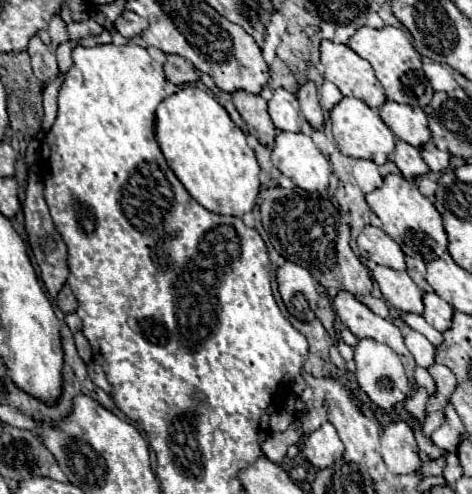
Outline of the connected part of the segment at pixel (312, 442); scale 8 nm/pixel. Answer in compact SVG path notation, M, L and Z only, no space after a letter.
M327 421L313 433L303 439L301 453L309 459L309 463L317 469L333 465L343 455L343 443L335 431L335 427Z

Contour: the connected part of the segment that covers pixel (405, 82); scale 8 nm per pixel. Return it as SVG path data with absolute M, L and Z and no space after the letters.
M361 27L347 43L359 57L371 63L377 79L381 81L385 95L389 101L397 103L407 103L407 105L417 105L425 107L429 105L433 97L433 87L429 85L423 69L421 69L421 55L413 49L405 33L397 27L381 27L381 29L371 29L371 27Z

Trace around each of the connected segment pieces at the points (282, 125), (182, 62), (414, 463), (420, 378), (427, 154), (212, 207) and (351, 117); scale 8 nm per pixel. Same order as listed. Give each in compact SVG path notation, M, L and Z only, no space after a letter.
M275 89L269 101L269 115L277 129L299 133L303 129L303 121L299 117L297 97L285 89Z
M169 55L169 57L167 57L165 77L167 77L167 81L171 81L173 85L183 85L183 83L199 81L199 75L197 75L195 67L193 67L187 59L181 59L179 55Z
M391 421L383 429L381 437L381 455L385 465L395 475L413 473L419 465L419 447L413 437L413 429L405 421Z
M415 367L415 381L417 381L417 385L423 385L429 393L435 393L435 381L431 379L431 375L427 373L427 369L425 367Z
M427 141L423 147L421 147L421 157L423 161L429 165L431 171L443 171L449 167L449 153L447 151L441 151L435 147L433 141Z
M181 87L159 103L155 115L155 137L167 159L167 165L197 203L211 213L233 217L243 217L243 213L255 207L259 193L259 163L247 145L245 133L231 121L225 107L221 107L211 93L197 87Z
M343 97L331 109L331 123L333 123L333 137L339 145L339 151L343 155L349 155L355 159L371 159L377 165L383 165L397 141L393 131L381 121L377 109L367 107L363 101L355 99L355 97Z

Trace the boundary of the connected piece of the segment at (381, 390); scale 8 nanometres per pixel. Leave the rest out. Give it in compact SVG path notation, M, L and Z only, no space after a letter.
M359 339L357 347L355 347L355 367L357 367L355 375L357 375L357 381L359 381L361 389L381 409L391 411L397 403L401 403L401 401L405 401L409 397L411 385L409 385L409 379L405 375L403 365L401 365L401 359L387 345L379 343L375 339Z

